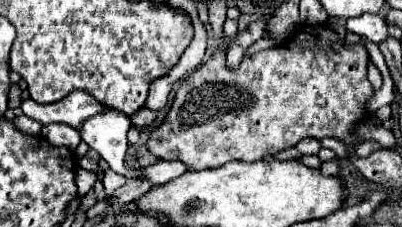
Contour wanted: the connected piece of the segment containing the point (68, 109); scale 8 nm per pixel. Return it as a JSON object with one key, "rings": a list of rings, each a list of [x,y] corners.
{"rings":[[[73,91],[65,99],[61,99],[57,103],[49,103],[49,105],[39,105],[33,99],[27,99],[21,103],[21,109],[27,117],[31,117],[43,125],[65,123],[65,125],[79,129],[81,121],[85,121],[85,117],[95,117],[97,113],[101,113],[103,105],[97,103],[85,91]]]}

